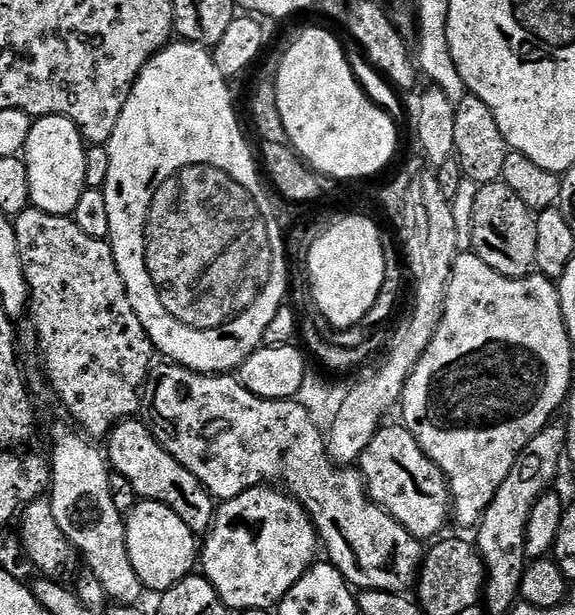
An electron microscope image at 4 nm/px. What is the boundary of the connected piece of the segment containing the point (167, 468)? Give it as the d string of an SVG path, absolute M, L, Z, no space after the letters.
M126 419L117 423L112 426L109 435L108 464L114 470L117 468L129 481L137 477L138 498L165 504L190 530L201 531L206 528L215 510L213 497L147 432L140 420Z

